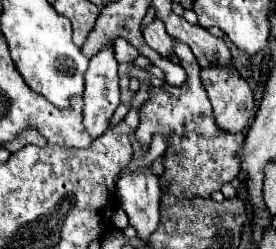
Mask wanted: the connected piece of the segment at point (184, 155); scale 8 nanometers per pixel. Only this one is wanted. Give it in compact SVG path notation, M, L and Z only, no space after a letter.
M175 42L175 54L183 66L183 70L187 72L187 82L183 86L173 87L165 84L163 87L152 87L150 89L149 100L139 108L139 126L135 130L135 138L139 140L141 146L149 148L151 144L151 138L155 134L161 134L161 136L167 136L167 150L165 150L165 160L163 160L163 166L165 166L165 172L159 176L159 186L161 186L161 192L163 194L171 194L171 196L177 196L177 198L209 198L215 190L221 190L223 184L231 182L237 174L239 174L239 158L235 156L239 146L243 144L243 134L231 134L231 132L225 132L221 130L217 124L215 124L215 118L213 118L213 108L211 108L211 102L207 98L207 92L201 84L201 78L199 78L199 64L195 62L195 56L191 54L191 50L179 42Z

